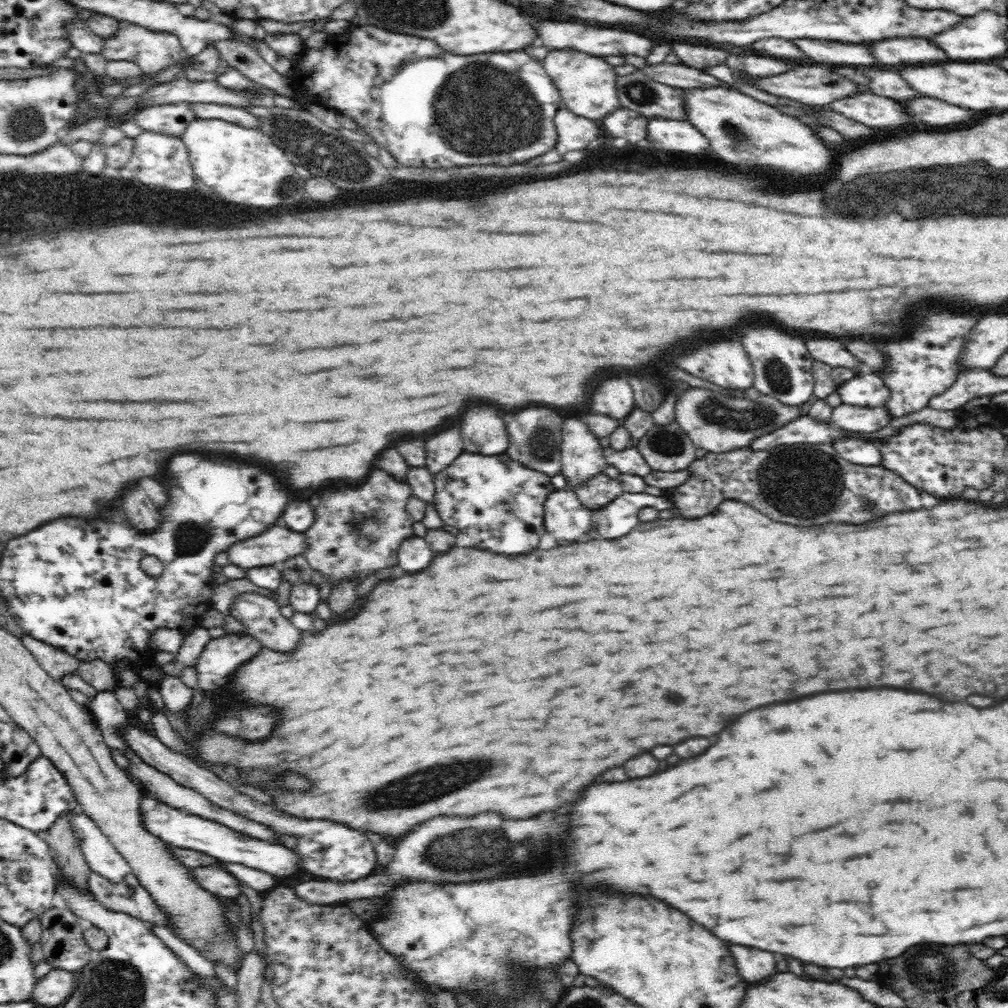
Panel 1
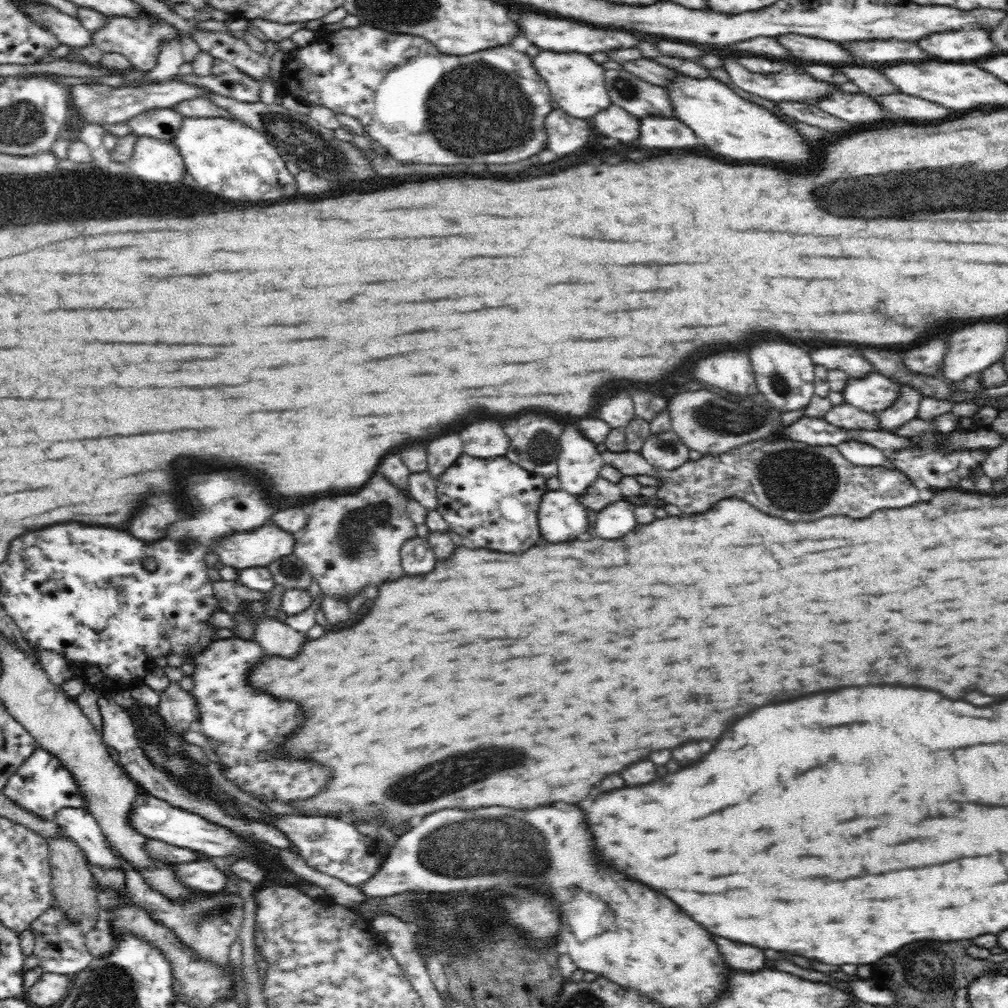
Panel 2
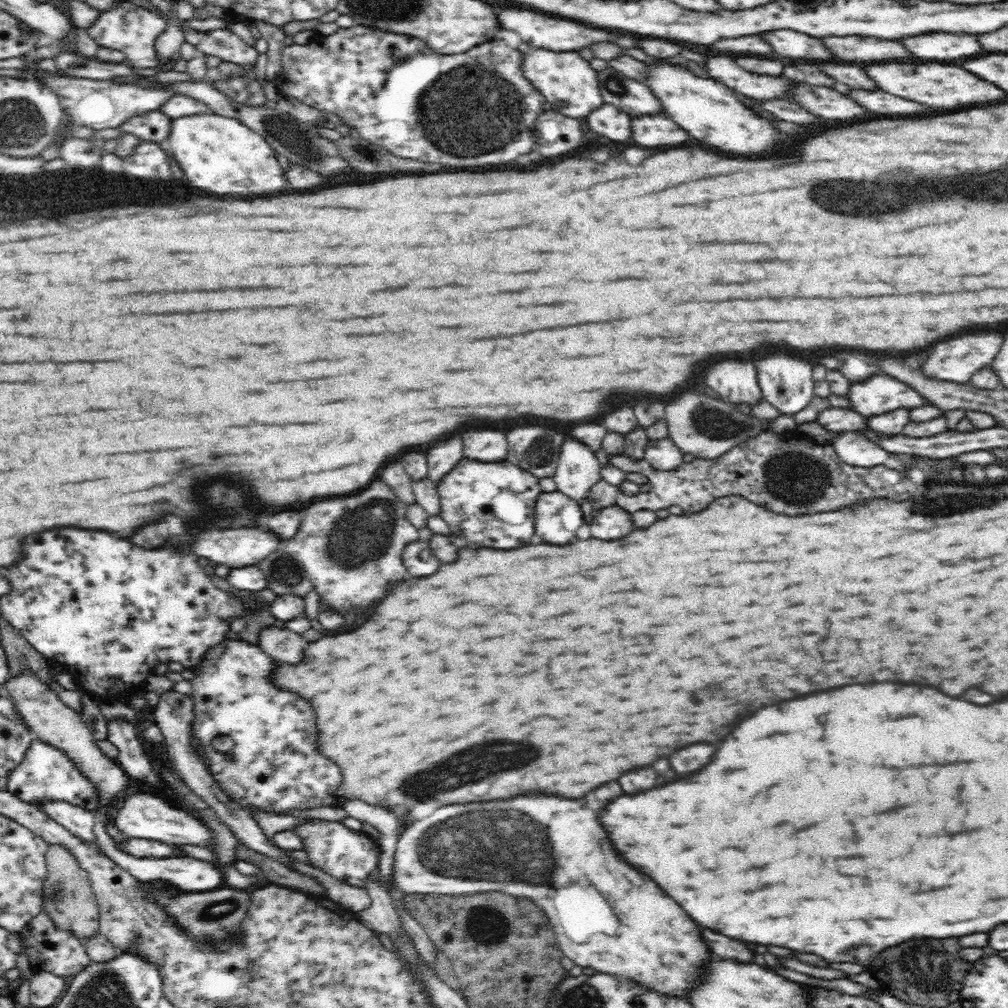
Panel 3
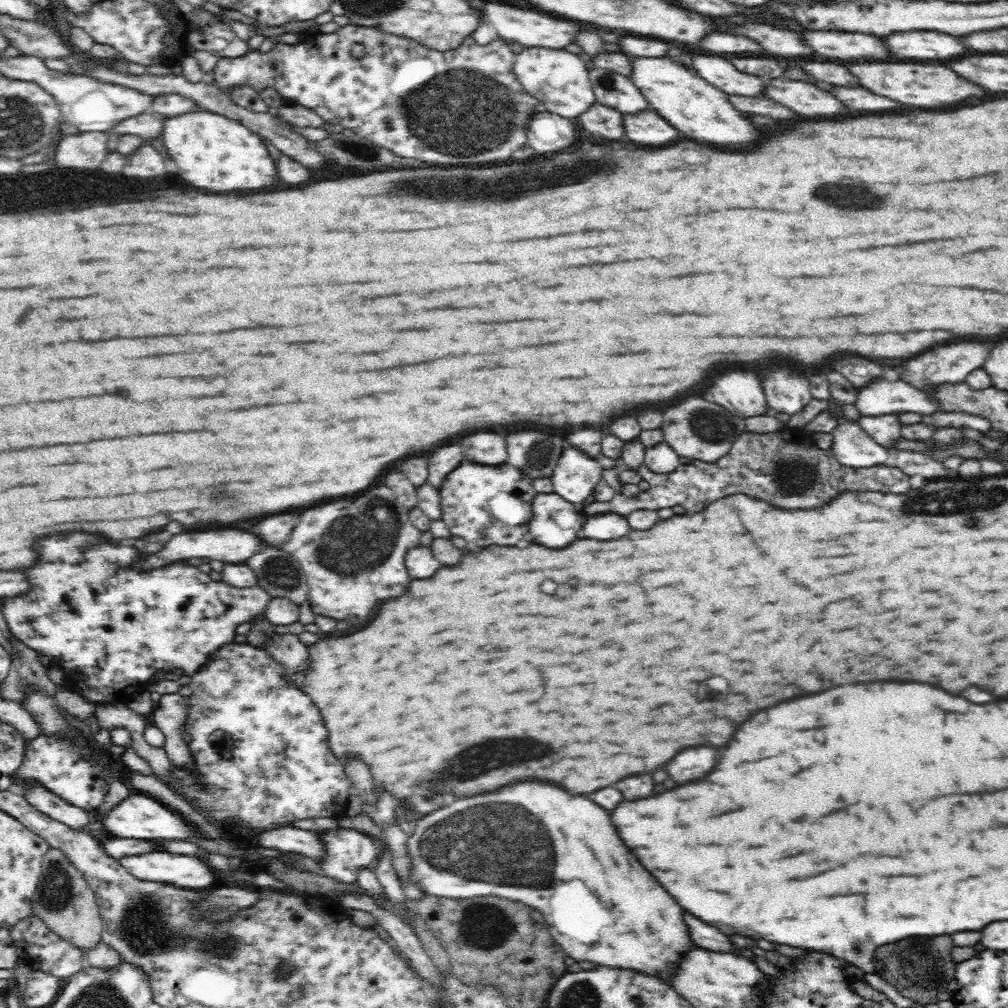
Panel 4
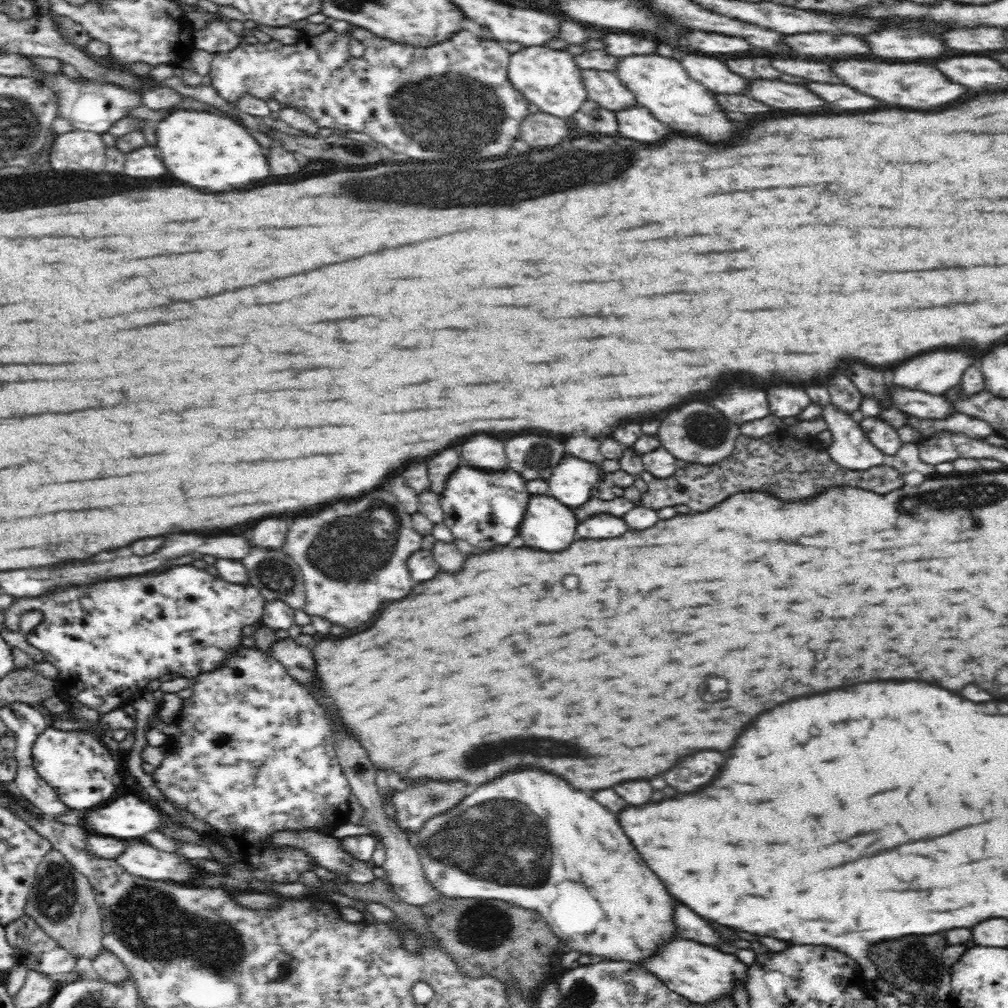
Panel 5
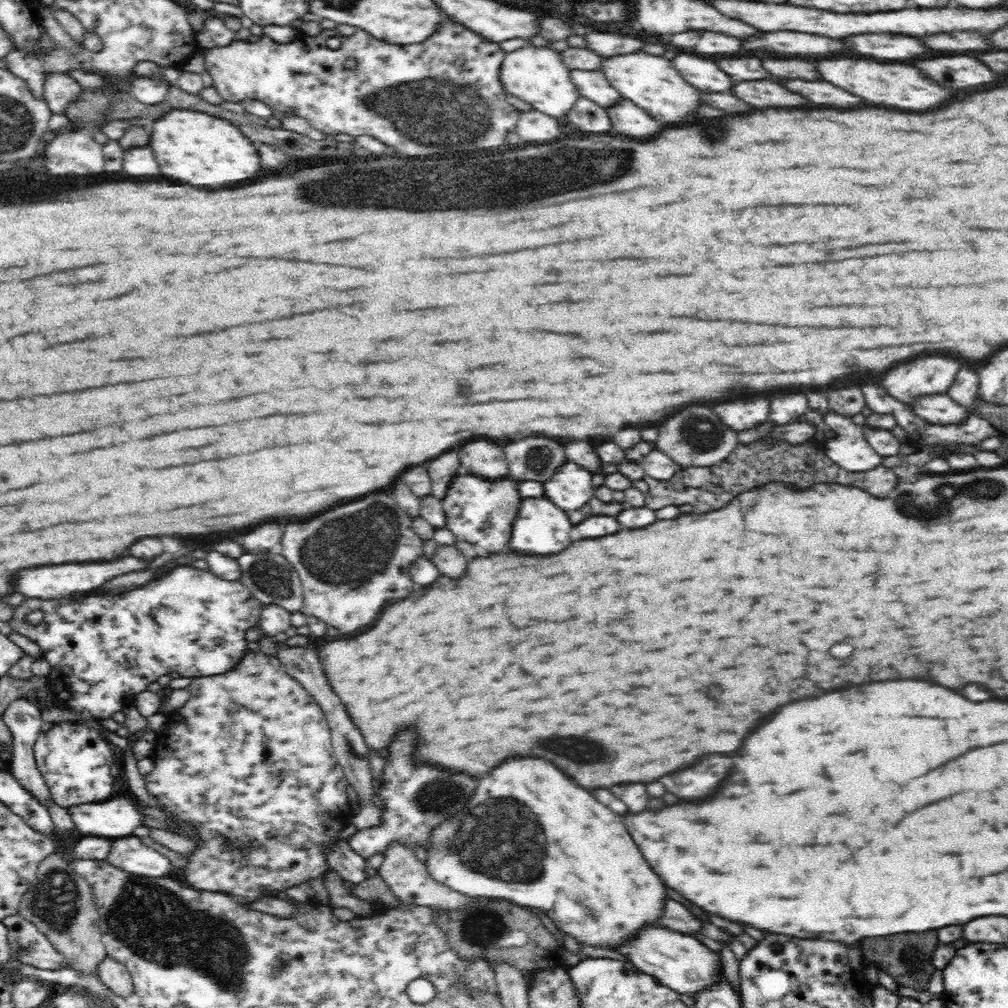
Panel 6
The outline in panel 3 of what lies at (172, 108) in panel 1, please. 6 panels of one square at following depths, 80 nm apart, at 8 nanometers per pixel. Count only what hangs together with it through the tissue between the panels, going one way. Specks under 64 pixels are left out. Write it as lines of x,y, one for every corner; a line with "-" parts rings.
148,111
141,116
128,118
117,130
122,133
134,134
142,141
165,143
169,133
171,121
165,114
156,111

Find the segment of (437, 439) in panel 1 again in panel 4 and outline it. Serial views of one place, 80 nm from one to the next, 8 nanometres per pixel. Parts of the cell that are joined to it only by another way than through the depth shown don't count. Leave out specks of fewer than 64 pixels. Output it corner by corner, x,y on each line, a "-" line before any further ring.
444,446
440,450
434,450
428,456
428,483
436,490
444,484
446,477
462,462
462,448
460,446

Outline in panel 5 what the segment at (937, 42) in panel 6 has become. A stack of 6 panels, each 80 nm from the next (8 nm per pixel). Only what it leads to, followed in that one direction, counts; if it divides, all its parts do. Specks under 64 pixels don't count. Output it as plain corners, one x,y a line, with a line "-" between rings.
958,28
940,34
940,40
950,50
984,52
1004,48
1000,28

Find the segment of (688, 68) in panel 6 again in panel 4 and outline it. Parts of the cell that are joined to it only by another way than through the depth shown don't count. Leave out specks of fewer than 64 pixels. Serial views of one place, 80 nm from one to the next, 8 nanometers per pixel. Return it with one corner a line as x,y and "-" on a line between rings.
694,56
690,62
690,68
704,78
710,86
726,92
726,94
738,94
738,96
758,96
756,90
760,90
760,78
752,78
746,74
740,74
728,60
718,56

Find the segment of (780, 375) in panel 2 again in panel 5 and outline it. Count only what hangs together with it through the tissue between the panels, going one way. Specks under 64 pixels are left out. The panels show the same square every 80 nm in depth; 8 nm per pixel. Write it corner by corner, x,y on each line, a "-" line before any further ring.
776,386
770,388
766,396
770,400
769,412
780,419
798,417
810,404
808,394
796,386

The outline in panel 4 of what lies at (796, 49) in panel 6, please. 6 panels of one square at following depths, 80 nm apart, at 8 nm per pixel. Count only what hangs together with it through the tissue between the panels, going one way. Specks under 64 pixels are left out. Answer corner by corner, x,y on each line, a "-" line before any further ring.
810,30
802,34
802,42
822,58
842,60
884,60
886,48
876,36
860,32
836,32
836,30

